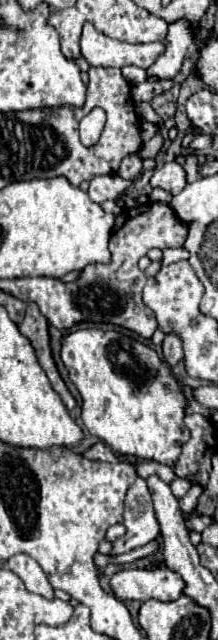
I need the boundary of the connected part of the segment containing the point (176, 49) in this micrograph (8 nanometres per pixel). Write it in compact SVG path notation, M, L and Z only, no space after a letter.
M187 18L175 20L169 24L169 34L165 38L165 52L157 58L157 62L147 70L149 74L155 74L159 78L173 78L189 52L189 58L197 56L197 44L195 44L195 34L197 26L191 24Z

